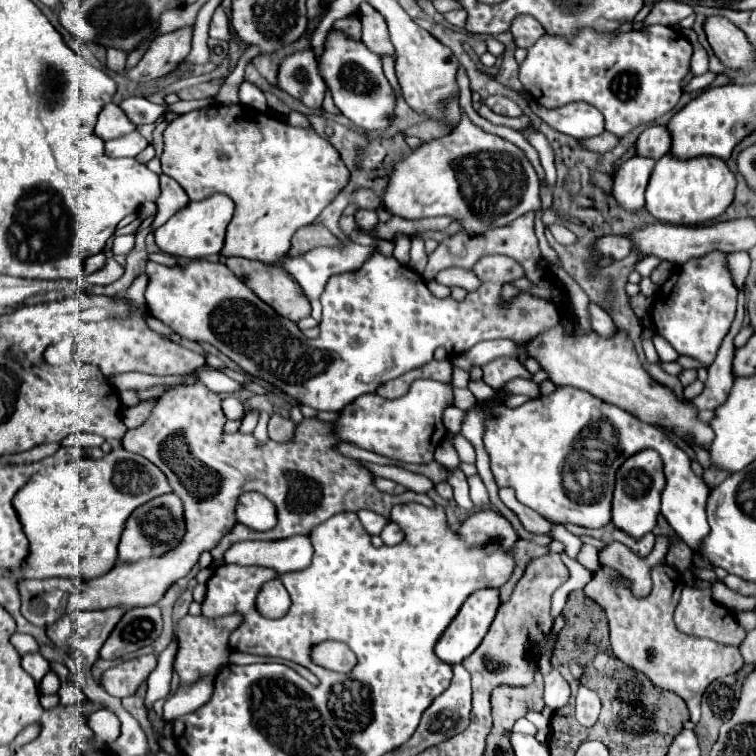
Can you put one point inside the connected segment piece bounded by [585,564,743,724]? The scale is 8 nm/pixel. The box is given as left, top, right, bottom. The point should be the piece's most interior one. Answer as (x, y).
(642, 632)

